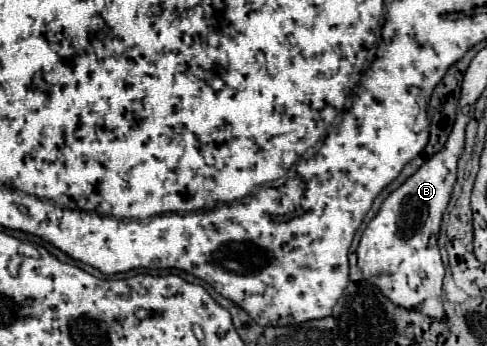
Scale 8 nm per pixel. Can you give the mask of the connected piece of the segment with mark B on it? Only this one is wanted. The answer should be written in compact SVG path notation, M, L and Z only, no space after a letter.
M458 112L447 145L429 157L399 189L395 189L383 201L379 213L363 231L357 247L359 267L369 283L377 285L391 303L405 309L417 309L435 319L443 317L441 283L445 277L437 235L455 185L457 161L463 153L465 128L470 120L471 114Z

